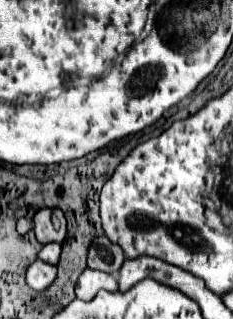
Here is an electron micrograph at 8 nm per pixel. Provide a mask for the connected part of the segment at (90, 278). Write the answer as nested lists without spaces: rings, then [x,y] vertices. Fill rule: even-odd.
[[[85,269],[77,281],[77,289],[75,289],[75,295],[77,299],[83,299],[83,301],[91,301],[97,291],[117,291],[117,281],[113,275],[107,275],[107,273],[101,273],[101,271],[91,271],[91,269]]]

